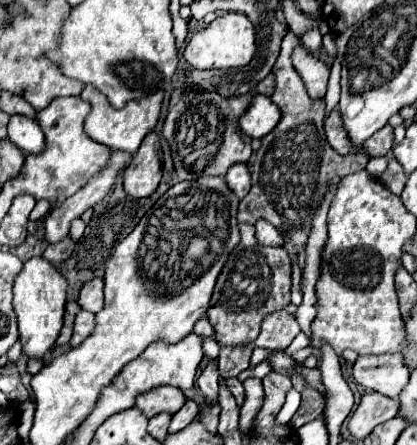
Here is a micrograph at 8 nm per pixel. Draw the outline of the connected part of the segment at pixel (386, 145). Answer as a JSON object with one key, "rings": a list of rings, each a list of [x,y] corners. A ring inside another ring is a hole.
{"rings":[[[387,125],[383,127],[379,133],[375,133],[375,137],[371,137],[363,149],[371,155],[371,157],[377,157],[377,155],[387,155],[393,147],[393,127]]]}

